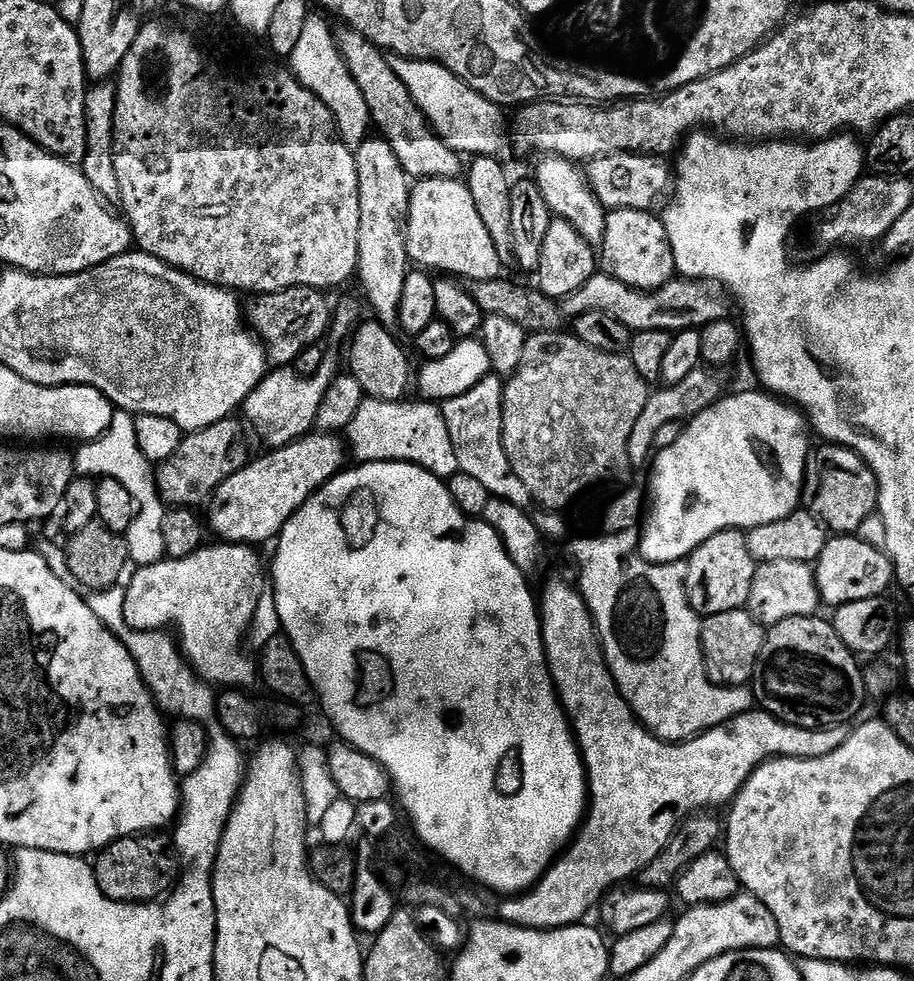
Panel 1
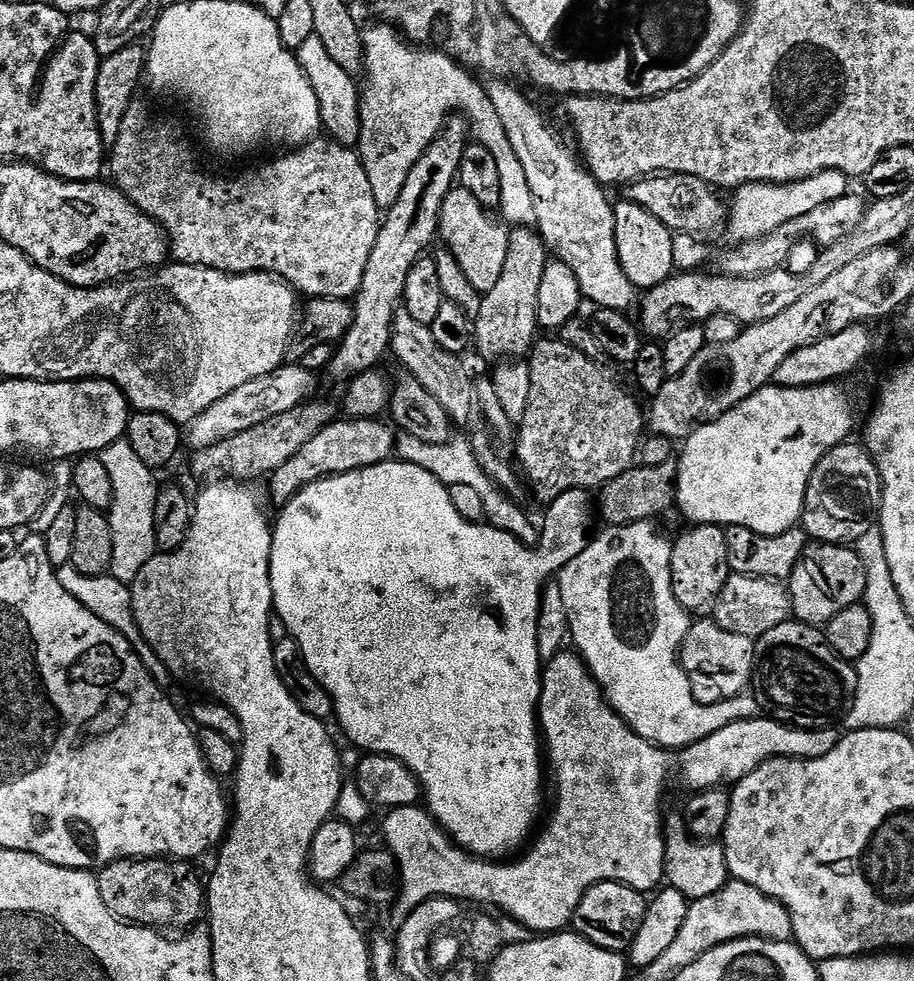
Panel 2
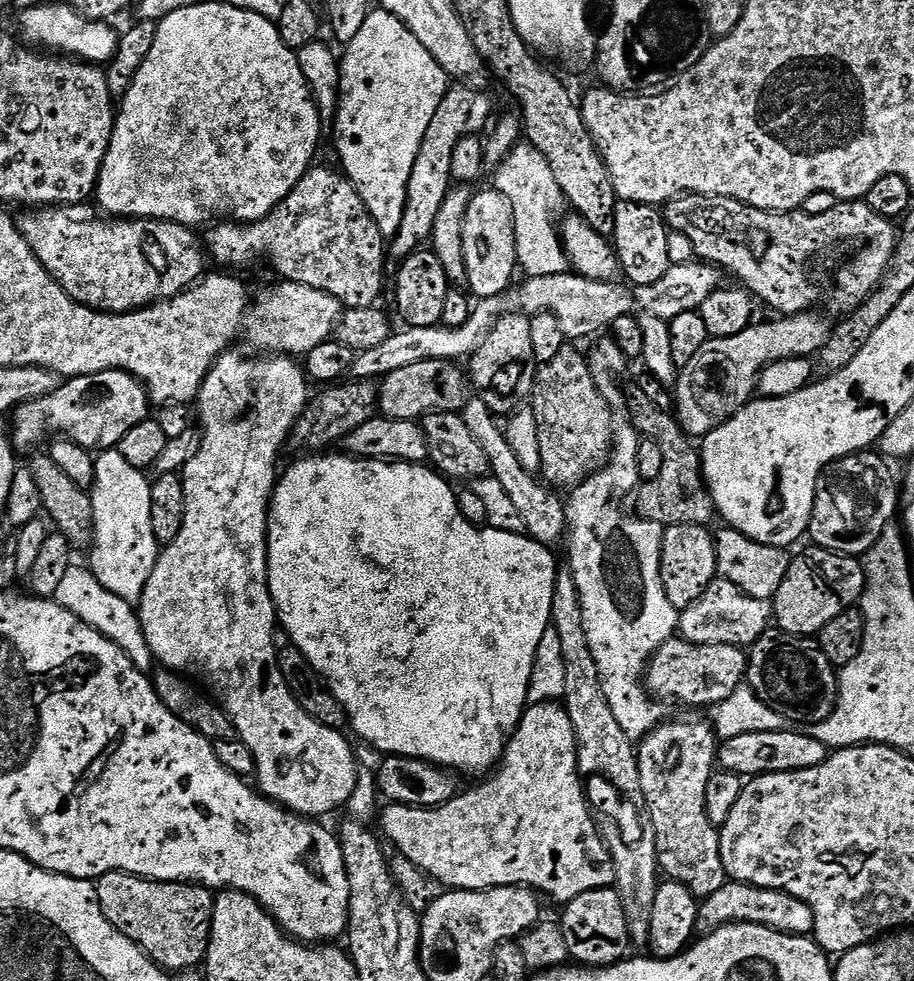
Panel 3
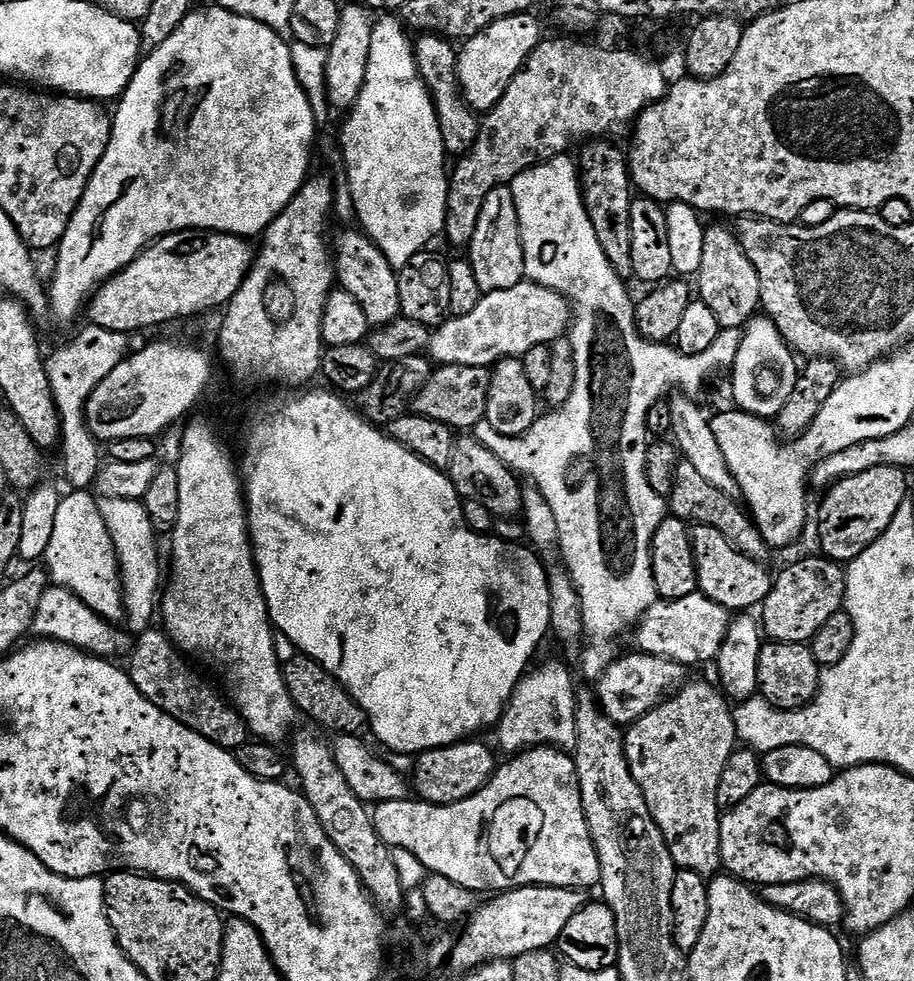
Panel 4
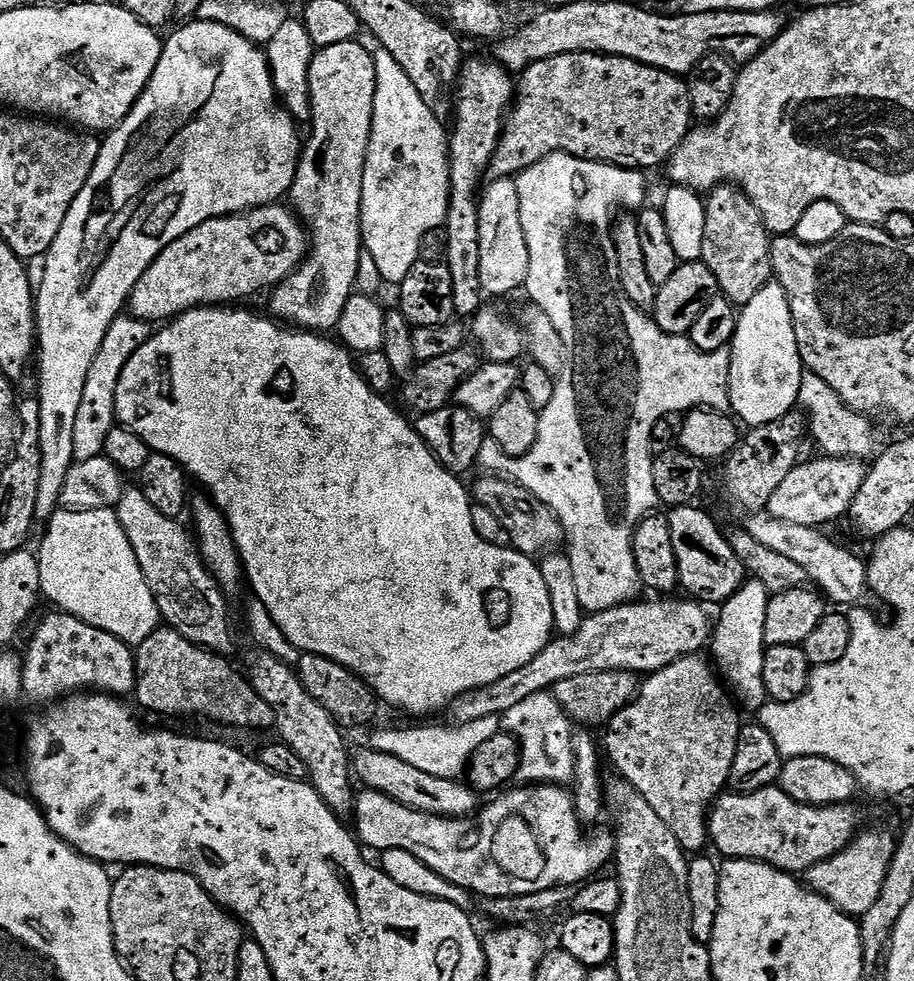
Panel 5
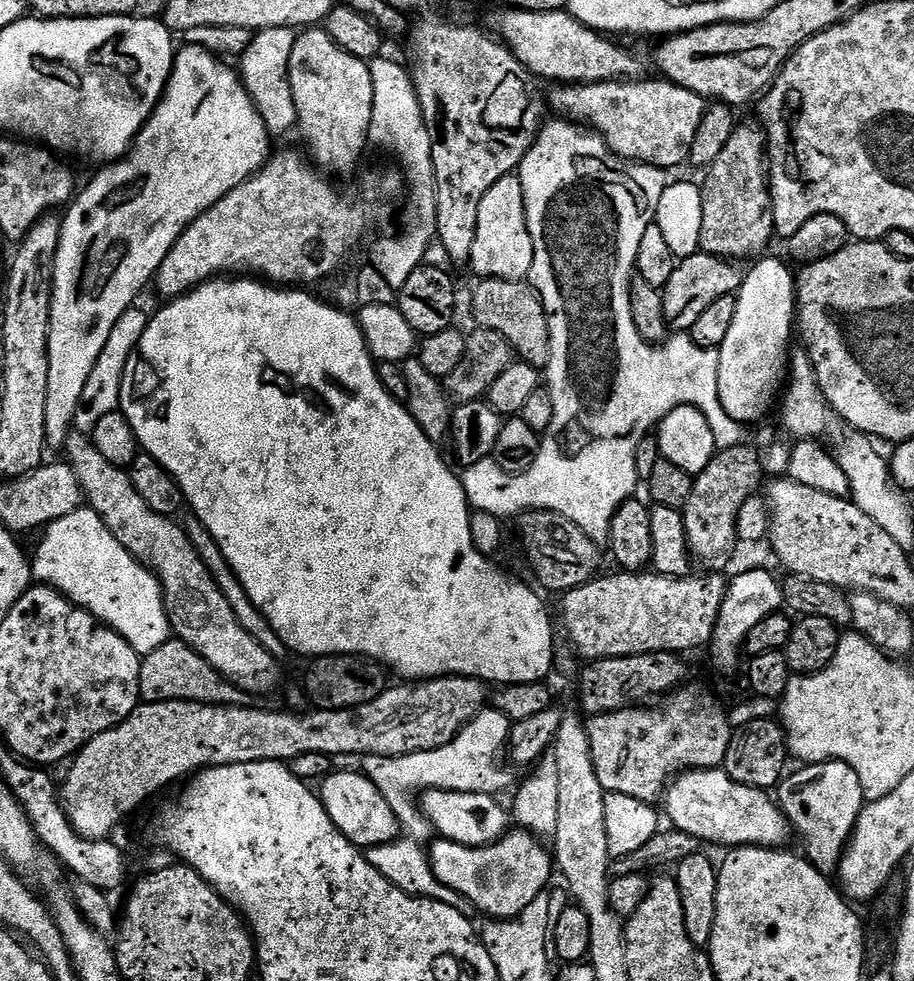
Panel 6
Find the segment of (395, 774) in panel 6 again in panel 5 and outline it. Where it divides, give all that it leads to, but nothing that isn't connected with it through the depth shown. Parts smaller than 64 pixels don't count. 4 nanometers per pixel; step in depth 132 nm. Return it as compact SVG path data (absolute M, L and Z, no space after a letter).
M500 717L477 718L475 722L455 723L451 727L384 730L374 733L370 744L382 754L394 754L394 758L402 758L402 762L410 762L410 766L426 774L434 774L434 778L455 780L465 775L468 763L478 746L482 746L482 742L490 742L490 738L494 738L501 731Z

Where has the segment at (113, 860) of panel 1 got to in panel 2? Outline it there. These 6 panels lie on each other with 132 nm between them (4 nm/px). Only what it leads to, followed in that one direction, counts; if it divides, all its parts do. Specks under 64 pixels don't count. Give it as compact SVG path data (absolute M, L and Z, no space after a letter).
M168 858L115 860L99 869L100 877L95 883L106 910L117 920L153 930L168 930L164 929L168 927L188 930L206 912L205 885L188 868L191 867L187 863L173 862Z

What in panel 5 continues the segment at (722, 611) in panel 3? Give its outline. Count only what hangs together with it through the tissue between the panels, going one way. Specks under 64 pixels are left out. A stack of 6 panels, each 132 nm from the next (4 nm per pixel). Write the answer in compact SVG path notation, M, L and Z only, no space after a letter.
M652 598L649 604L641 602L629 602L619 604L617 608L611 608L605 612L593 612L585 615L578 626L577 632L572 636L557 635L548 641L548 645L542 649L536 657L522 670L514 670L514 674L506 674L506 678L498 678L498 682L490 682L490 686L482 686L473 692L467 692L465 696L459 696L450 705L452 720L457 724L475 722L477 718L487 716L502 717L508 710L513 709L518 702L525 701L532 694L548 692L553 684L562 682L562 678L574 678L574 674L590 674L602 670L626 670L637 674L651 674L662 671L664 667L684 656L694 656L701 651L700 647L707 645L710 640L710 616L706 613L705 605L691 599L672 600L676 598Z

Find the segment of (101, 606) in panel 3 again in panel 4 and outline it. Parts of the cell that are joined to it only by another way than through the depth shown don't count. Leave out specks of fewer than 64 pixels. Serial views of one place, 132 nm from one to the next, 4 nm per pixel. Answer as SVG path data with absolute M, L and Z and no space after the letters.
M51 585L44 592L32 623L32 632L35 637L72 644L83 649L89 655L103 656L111 660L120 658L116 656L127 657L131 653L134 643L133 637L125 629L102 619L72 591L56 585Z

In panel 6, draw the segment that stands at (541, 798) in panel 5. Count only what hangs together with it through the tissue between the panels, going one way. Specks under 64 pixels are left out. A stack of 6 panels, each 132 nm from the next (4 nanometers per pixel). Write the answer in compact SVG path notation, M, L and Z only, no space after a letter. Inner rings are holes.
M336 770L332 775L324 777L318 788L324 809L330 814L336 829L357 848L367 850L390 844L399 839L401 832L396 812L388 801L389 797L371 778L356 772ZM525 830L509 831L500 837L494 844L486 844L482 847L467 847L464 844L455 843L453 840L437 839L437 844L429 847L429 860L437 878L446 886L450 886L458 894L462 894L473 909L485 912L488 918L509 918L518 916L526 910L526 906L537 898L538 894L545 891L549 885L548 880L554 876L554 860L540 844L541 839L532 832Z

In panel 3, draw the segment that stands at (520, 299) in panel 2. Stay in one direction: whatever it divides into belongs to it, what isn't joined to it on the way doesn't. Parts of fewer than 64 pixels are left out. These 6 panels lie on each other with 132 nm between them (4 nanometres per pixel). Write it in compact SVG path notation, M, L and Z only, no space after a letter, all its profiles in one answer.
M506 312L496 320L490 334L468 362L468 377L475 397L485 402L496 416L509 415L531 397L538 371L531 345L530 318L525 313L513 313Z

